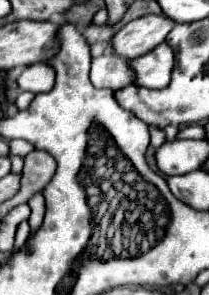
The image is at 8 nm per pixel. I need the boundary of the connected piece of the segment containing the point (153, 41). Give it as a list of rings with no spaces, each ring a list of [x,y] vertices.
[[[141,16],[125,24],[115,36],[111,38],[113,54],[123,56],[127,60],[139,58],[153,50],[157,44],[165,40],[173,22],[167,16]]]

